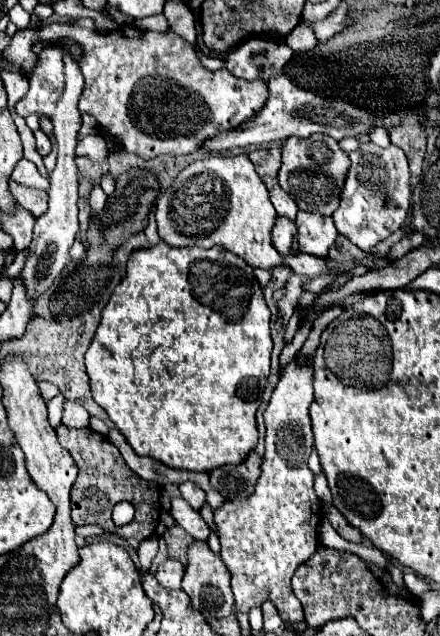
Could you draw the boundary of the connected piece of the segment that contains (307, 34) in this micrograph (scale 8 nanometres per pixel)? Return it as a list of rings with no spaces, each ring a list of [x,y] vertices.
[[[302,20],[294,30],[290,30],[290,32],[286,34],[284,42],[286,42],[294,52],[308,52],[308,50],[312,50],[312,48],[318,44],[312,28],[310,28],[304,20]]]

